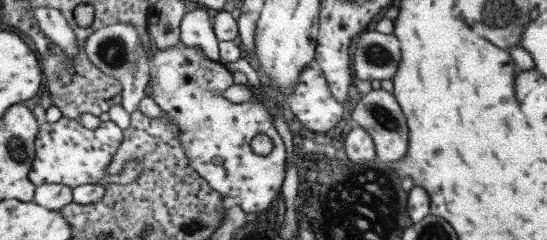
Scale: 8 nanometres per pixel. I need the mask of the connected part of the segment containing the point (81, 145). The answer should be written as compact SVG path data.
M62 117L54 124L42 124L35 141L35 158L30 171L30 182L41 184L65 184L72 188L83 184L114 183L108 175L108 166L123 140L123 130L116 123L101 122L96 130L84 128L77 121Z

